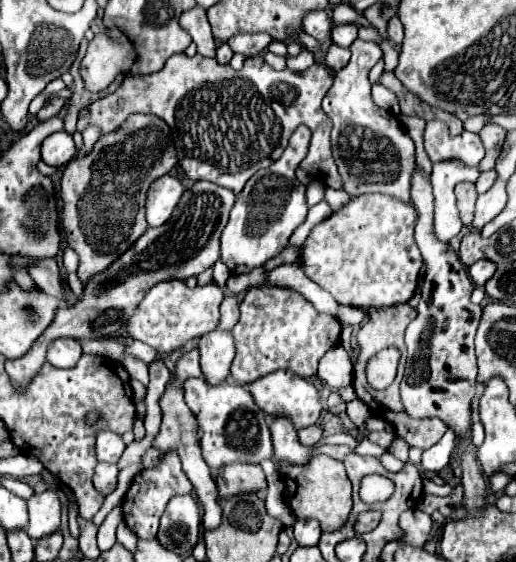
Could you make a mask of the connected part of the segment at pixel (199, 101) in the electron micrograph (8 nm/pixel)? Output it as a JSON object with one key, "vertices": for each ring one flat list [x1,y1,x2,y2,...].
{"vertices":[[177,53,167,59,161,71,127,77,115,93,91,103,87,115,79,115,77,131,93,125,105,135,115,131,131,113,153,113,171,127,179,165,191,181,205,179,239,193,253,173,281,157,291,133,305,123,312,134,301,167,327,187,343,189,343,179,331,155,329,133,333,123,321,109,331,83,333,73,325,65,313,65,301,73,275,71,257,55,245,59,243,69,235,71,199,53,195,57]]}

